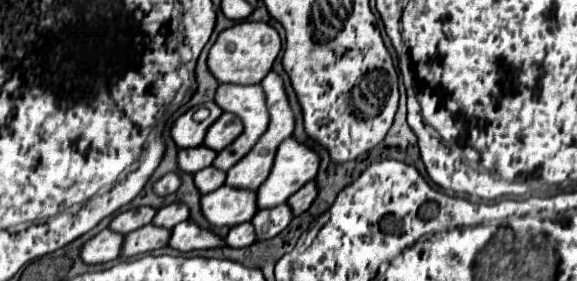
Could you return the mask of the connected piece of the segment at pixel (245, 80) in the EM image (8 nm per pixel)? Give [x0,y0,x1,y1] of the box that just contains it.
[207,22,281,84]

